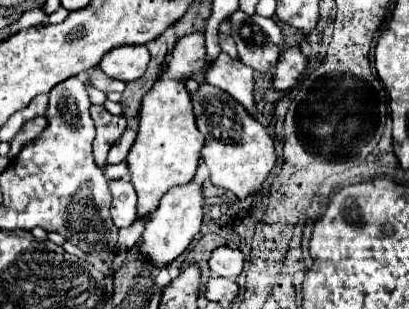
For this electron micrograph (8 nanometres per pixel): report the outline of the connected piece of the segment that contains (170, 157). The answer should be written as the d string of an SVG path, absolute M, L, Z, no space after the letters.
M192 33L182 37L172 53L168 55L168 65L162 71L160 79L154 87L144 95L140 105L140 133L136 137L136 145L132 145L132 153L128 153L128 169L130 169L130 183L138 195L138 211L136 221L146 219L152 211L156 211L164 193L172 187L190 183L196 175L200 163L200 149L204 139L196 129L196 121L192 117L192 103L190 93L186 91L182 79L190 73L204 69L206 65L206 47L204 35Z

